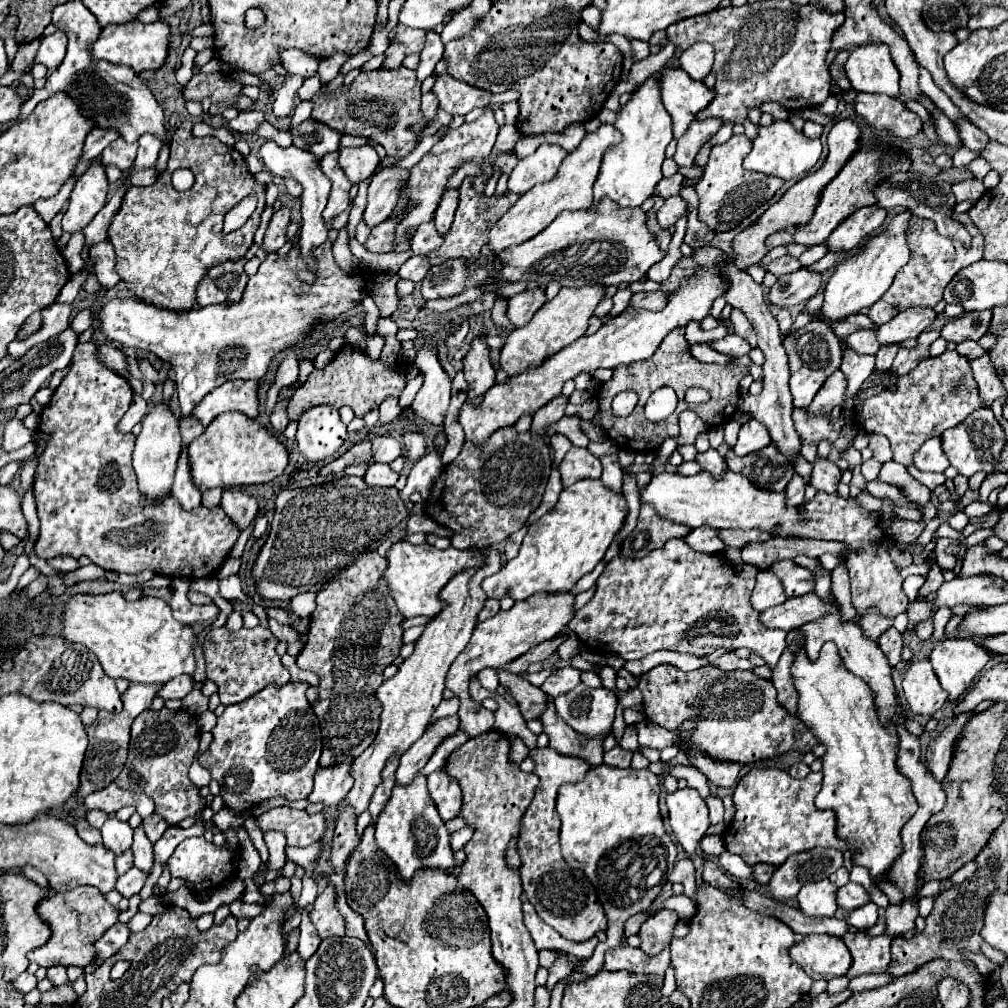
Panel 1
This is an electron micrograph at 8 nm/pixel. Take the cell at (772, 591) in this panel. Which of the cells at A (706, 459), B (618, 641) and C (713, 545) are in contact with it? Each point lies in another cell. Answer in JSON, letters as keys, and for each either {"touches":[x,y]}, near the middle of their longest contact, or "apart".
{"A":"apart","B":{"touches":[750,599]},"C":"apart"}

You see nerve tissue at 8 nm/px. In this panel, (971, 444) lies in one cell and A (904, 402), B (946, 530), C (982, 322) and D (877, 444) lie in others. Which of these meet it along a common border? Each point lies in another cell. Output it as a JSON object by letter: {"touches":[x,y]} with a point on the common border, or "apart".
{"A":{"touches":[962,421]},"B":"apart","C":"apart","D":"apart"}

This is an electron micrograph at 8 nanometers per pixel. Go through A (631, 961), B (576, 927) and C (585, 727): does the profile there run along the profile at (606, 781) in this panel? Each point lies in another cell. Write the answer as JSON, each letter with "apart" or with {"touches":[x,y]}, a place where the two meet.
{"A":{"touches":[606,951]},"B":{"touches":[563,856]},"C":"apart"}

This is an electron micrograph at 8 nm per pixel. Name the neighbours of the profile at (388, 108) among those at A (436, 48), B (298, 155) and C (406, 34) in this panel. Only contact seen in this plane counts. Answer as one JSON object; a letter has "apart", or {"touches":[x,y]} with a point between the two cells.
{"A":{"touches":[416,77]},"B":"apart","C":{"touches":[391,69]}}

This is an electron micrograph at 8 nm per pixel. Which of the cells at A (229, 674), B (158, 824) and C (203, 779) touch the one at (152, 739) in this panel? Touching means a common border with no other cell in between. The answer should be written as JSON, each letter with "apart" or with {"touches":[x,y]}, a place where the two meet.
{"A":"apart","B":{"touches":[162,818]},"C":{"touches":[188,774]}}

